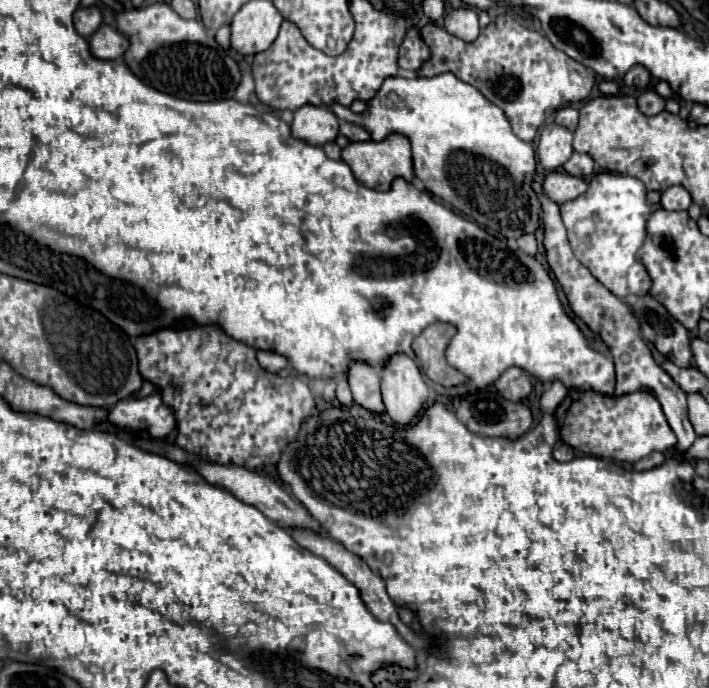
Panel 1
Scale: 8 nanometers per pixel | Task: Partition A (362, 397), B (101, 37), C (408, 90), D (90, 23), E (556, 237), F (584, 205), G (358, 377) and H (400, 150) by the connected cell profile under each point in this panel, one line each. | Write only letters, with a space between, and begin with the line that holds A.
A G
B
C
D
E
F
H

